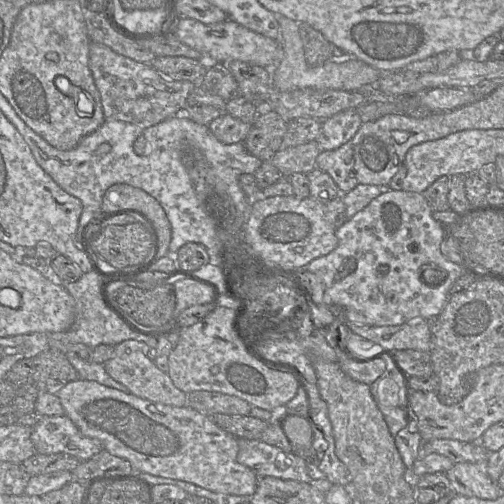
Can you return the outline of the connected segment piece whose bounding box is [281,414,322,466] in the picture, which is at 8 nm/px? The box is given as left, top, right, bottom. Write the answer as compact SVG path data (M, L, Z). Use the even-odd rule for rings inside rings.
M288 414L281 420L281 426L293 452L304 459L306 463L319 466L322 457L318 457L312 447L313 432L307 417Z

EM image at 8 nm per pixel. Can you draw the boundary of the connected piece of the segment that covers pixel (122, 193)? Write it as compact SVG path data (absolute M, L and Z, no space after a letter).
M114 184L103 195L101 211L136 209L145 214L158 236L156 260L169 253L171 225L159 202L145 191L128 184Z

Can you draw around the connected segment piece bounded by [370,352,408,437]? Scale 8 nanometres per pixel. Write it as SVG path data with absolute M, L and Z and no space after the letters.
M382 352L386 362L383 374L370 385L370 392L383 414L390 434L394 437L407 427L407 393L400 369L392 353Z

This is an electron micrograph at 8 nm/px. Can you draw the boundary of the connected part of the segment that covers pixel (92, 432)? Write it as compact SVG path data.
M68 381L56 394L64 415L89 438L100 441L110 454L127 460L137 470L154 476L186 481L209 491L250 498L256 491L259 477L237 461L238 438L220 428L210 417L185 406L175 407L151 402L124 393L96 381Z

